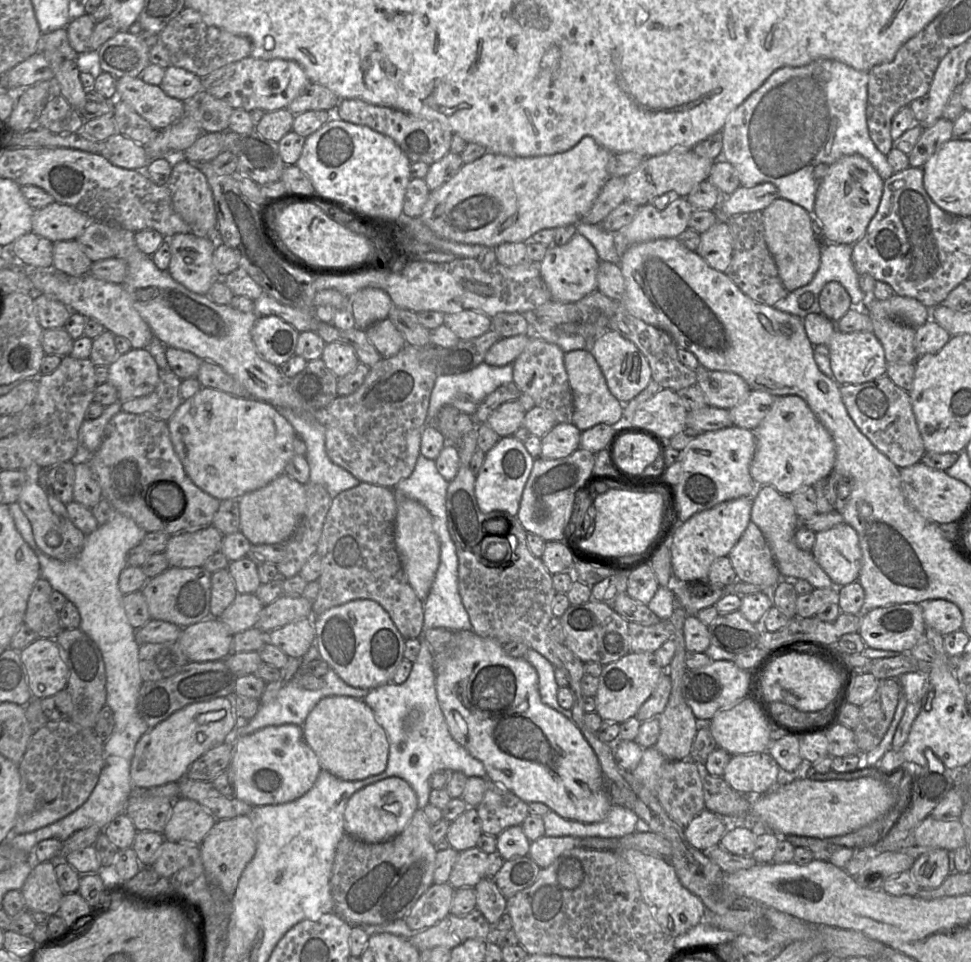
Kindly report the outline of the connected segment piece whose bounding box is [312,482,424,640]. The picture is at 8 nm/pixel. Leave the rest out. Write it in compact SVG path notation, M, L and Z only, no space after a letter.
M360 482L332 499L316 550L321 559L322 572L317 580L320 589L312 605L312 618L350 601L369 599L386 610L405 640L419 638L424 621L423 602L409 584L401 564L395 543L396 516L397 496L391 488Z

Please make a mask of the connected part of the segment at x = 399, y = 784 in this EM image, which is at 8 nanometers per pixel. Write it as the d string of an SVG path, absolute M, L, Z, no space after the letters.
M388 777L355 792L344 812L344 828L349 835L366 843L386 842L400 834L418 809L416 793L408 782Z

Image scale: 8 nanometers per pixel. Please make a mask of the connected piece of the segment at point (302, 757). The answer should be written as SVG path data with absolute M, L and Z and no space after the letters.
M297 724L266 726L230 742L233 743L233 756L228 774L234 796L250 805L293 801L312 788L321 771L315 752L305 740L303 726Z

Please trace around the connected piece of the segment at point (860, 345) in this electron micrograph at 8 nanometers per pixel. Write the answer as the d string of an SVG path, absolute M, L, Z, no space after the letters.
M810 313L803 318L804 328L809 341L814 345L825 345L829 351L830 367L835 381L839 385L843 384L861 384L872 381L882 375L886 375L887 361L885 359L884 349L872 331L858 331L844 333L836 328L836 324L821 313Z

